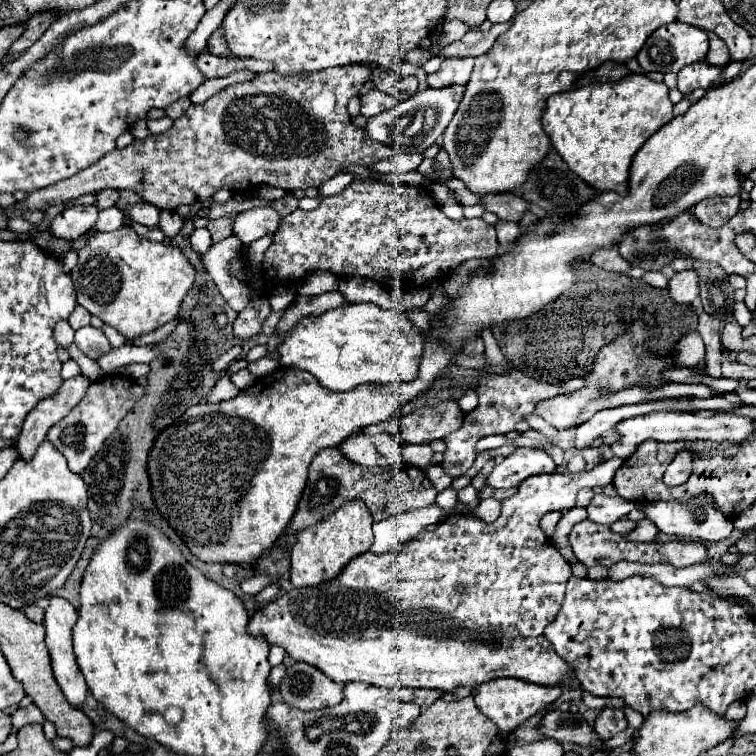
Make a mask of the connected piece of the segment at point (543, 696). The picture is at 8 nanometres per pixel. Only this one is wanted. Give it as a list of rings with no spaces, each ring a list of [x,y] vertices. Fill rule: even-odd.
[[[494,678],[492,682],[486,682],[484,686],[480,686],[474,698],[476,698],[478,710],[484,712],[498,726],[500,734],[510,736],[522,722],[526,722],[536,712],[550,706],[560,694],[562,694],[560,686],[536,686],[516,678]]]

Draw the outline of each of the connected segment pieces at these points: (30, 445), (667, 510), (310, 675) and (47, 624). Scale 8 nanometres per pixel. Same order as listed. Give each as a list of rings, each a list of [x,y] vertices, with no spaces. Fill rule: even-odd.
[[[78,374],[70,380],[64,380],[56,394],[40,400],[36,404],[36,408],[30,410],[30,414],[24,420],[22,432],[16,440],[16,448],[20,452],[20,458],[30,460],[34,456],[36,448],[46,438],[48,430],[56,422],[60,422],[72,410],[72,406],[76,406],[84,398],[88,384],[90,384],[90,378],[84,374]]]
[[[700,496],[694,498],[690,504],[680,504],[680,502],[652,502],[640,508],[644,512],[646,518],[650,518],[660,532],[668,534],[668,536],[678,536],[678,538],[690,538],[690,540],[722,540],[726,536],[730,536],[730,532],[734,530],[732,520],[724,514],[720,514],[718,510],[714,510],[710,498]]]
[[[296,662],[280,682],[280,698],[298,710],[322,710],[342,700],[344,684],[336,684],[322,670],[306,662]]]
[[[50,596],[50,604],[44,612],[44,628],[46,628],[46,646],[48,646],[48,652],[50,652],[50,658],[52,658],[52,670],[54,670],[54,678],[58,682],[58,686],[62,688],[66,700],[80,708],[84,698],[86,698],[86,692],[88,692],[88,686],[86,686],[86,680],[78,668],[78,662],[76,662],[76,654],[72,650],[72,626],[76,624],[78,620],[78,612],[76,608],[64,600],[64,598],[58,598],[58,596]]]

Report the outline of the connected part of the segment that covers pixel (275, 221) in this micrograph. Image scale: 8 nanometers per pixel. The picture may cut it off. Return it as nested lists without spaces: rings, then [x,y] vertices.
[[[272,206],[252,208],[240,212],[234,220],[234,236],[242,240],[244,246],[260,240],[262,236],[274,236],[280,226],[280,216]]]

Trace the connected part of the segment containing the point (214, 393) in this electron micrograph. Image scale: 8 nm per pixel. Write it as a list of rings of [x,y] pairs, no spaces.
[[[222,376],[216,384],[214,390],[208,392],[208,402],[220,402],[220,400],[230,400],[238,394],[238,388],[230,382],[228,376]]]

